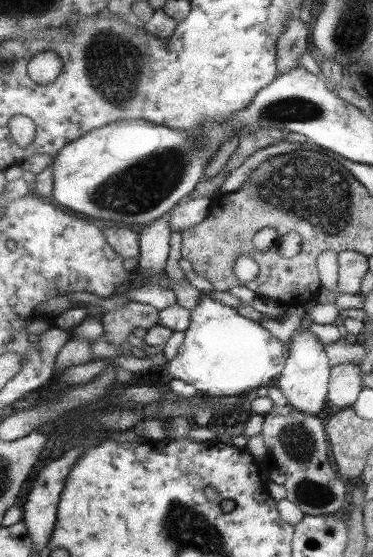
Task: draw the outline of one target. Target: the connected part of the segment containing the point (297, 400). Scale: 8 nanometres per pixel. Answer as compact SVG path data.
M298 328L289 340L289 348L287 368L276 381L276 385L282 388L295 409L305 414L322 414L330 404L330 384L335 368L329 358L327 345L310 328L305 331Z

